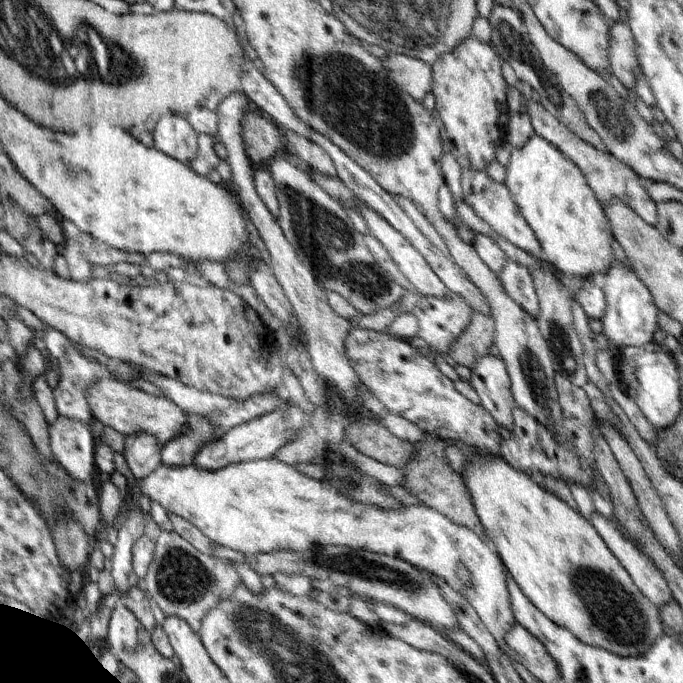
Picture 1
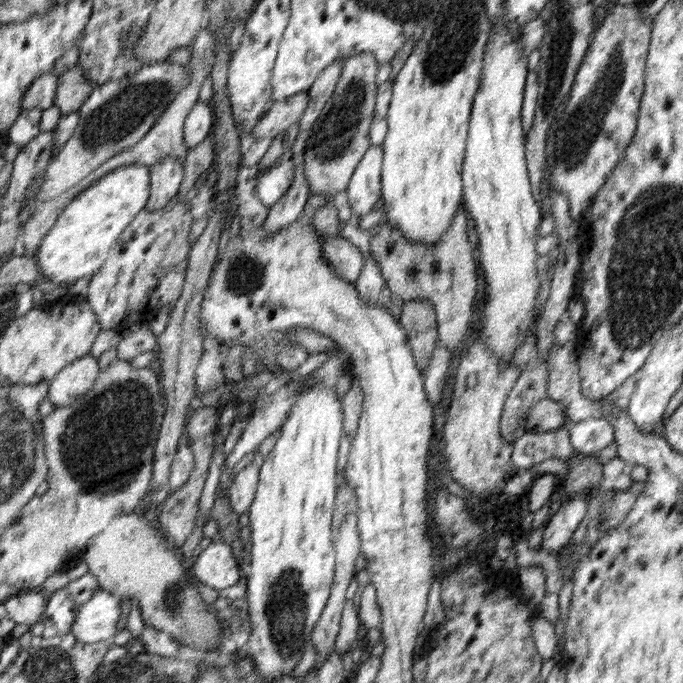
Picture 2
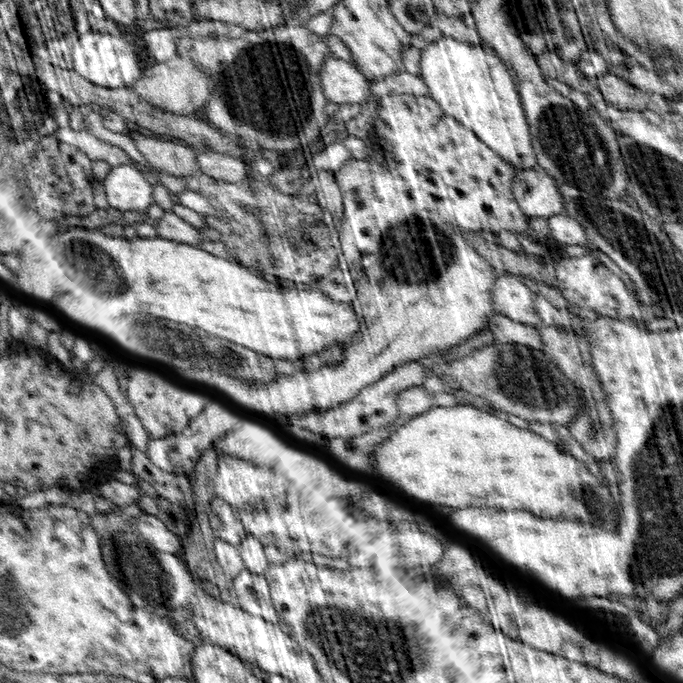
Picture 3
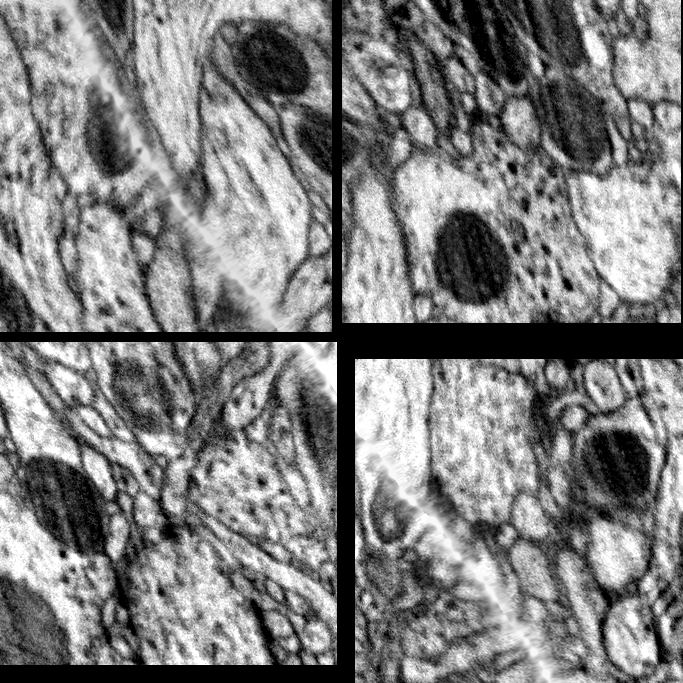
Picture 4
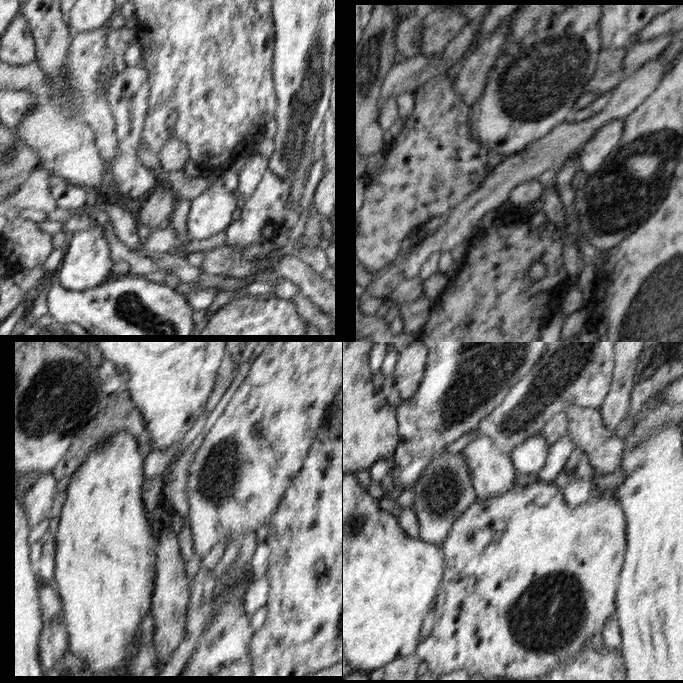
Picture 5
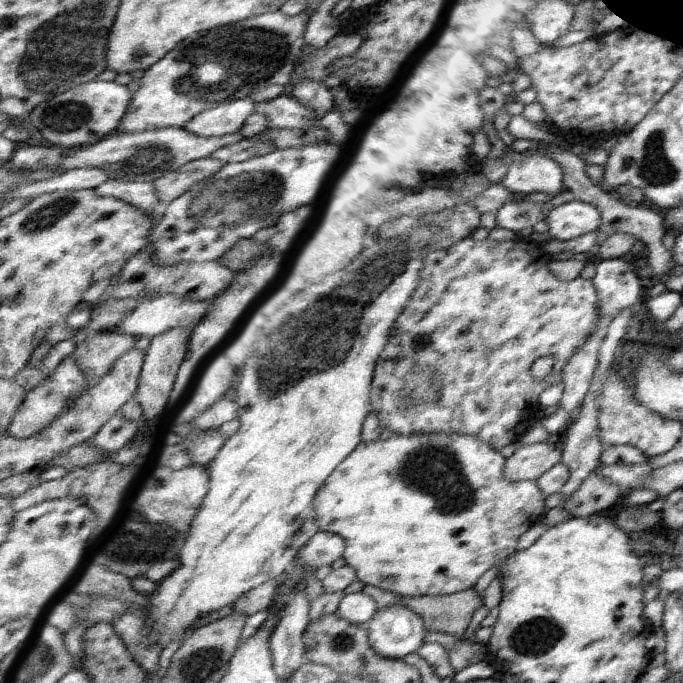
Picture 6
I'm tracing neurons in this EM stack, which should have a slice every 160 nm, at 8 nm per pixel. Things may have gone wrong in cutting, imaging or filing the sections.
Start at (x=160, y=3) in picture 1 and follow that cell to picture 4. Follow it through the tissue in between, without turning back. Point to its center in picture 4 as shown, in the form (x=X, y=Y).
(x=630, y=631)

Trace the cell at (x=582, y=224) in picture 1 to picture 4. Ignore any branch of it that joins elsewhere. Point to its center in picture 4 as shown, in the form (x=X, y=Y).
(x=634, y=249)

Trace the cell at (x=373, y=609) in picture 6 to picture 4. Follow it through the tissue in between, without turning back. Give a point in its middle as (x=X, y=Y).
(x=491, y=100)

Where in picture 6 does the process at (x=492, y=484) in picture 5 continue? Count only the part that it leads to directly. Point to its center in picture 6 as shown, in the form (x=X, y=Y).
(x=395, y=631)

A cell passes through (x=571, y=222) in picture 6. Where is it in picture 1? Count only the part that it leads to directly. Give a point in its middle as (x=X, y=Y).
(x=173, y=135)

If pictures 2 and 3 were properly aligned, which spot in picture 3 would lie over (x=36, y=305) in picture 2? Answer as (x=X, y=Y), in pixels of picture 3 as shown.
(x=414, y=47)

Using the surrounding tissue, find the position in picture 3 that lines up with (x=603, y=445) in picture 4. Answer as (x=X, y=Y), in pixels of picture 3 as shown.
(x=293, y=88)

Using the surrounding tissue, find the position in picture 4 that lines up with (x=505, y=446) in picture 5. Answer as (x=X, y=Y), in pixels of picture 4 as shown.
(x=516, y=80)

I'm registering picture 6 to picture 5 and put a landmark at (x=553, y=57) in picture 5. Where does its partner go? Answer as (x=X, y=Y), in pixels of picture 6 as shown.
(x=215, y=213)

